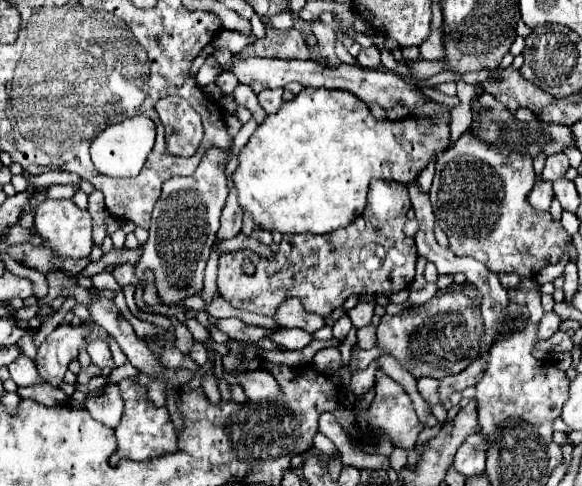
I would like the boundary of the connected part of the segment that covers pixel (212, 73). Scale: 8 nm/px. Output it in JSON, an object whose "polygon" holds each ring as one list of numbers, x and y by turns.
{"polygon":[[203,63,203,67,199,69,199,73,197,73,197,77,195,77,197,87,203,87,203,85,213,83,213,81,215,81,215,77,217,77,217,73,219,73,219,67,213,67,213,65]]}

